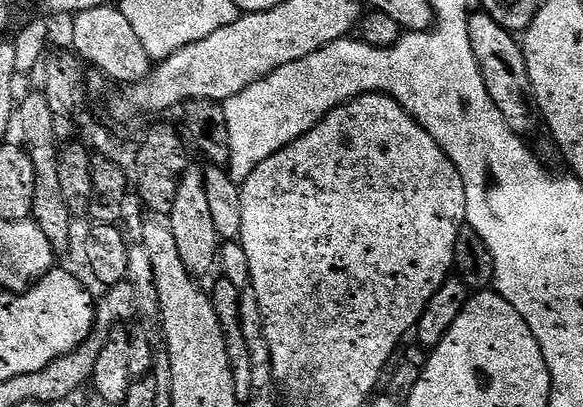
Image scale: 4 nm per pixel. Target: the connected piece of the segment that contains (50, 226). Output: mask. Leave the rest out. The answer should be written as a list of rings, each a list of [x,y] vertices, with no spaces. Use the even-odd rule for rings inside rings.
[[[43,91],[31,93],[20,100],[17,105],[17,121],[23,124],[23,138],[21,144],[27,150],[29,159],[33,159],[33,171],[37,171],[37,183],[33,191],[33,207],[31,217],[34,223],[45,233],[49,243],[56,251],[62,251],[71,241],[71,224],[73,218],[69,207],[65,207],[65,195],[61,195],[61,178],[57,176],[57,163],[61,142],[53,131],[52,110],[49,100]]]

